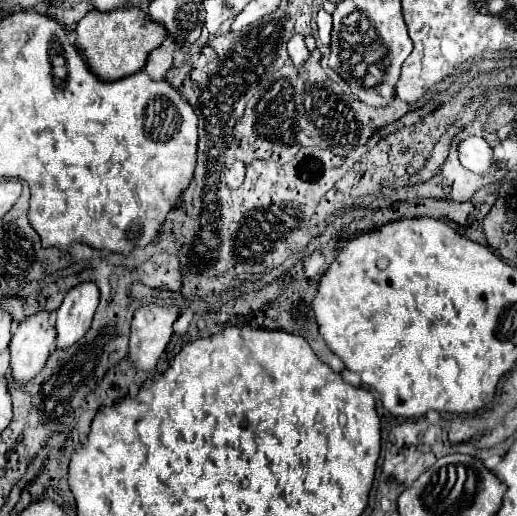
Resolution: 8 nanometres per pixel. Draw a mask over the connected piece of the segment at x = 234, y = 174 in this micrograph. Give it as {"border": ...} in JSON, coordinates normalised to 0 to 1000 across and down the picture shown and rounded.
{"border":[[[458,312],[458,316],[451,316],[451,320],[439,328],[435,351],[439,351],[439,359],[443,359],[447,366],[458,366],[458,362],[470,359],[470,347],[474,347],[474,320],[470,320],[466,312]]]}

